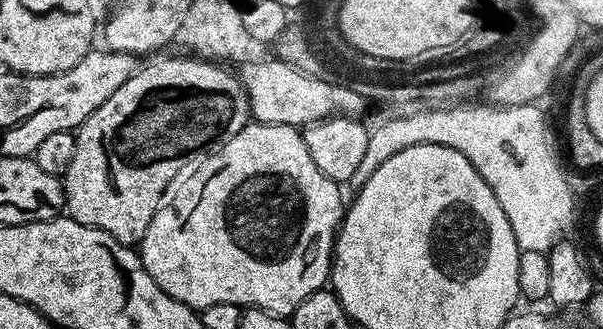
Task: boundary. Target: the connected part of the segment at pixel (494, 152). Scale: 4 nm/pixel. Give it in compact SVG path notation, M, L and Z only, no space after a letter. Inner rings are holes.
M482 102L426 106L421 109L423 112L394 116L383 124L373 125L365 167L376 169L388 162L392 154L414 144L448 146L464 154L480 178L488 182L492 194L496 194L496 202L508 214L508 226L516 234L519 249L549 253L573 226L576 203L566 181L567 169L562 169L562 160L558 157L554 132L538 104L503 108L478 103Z

